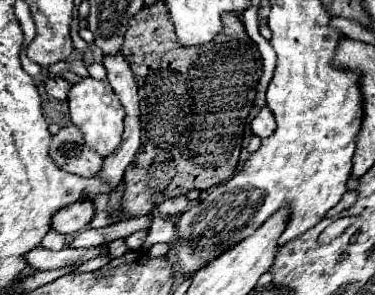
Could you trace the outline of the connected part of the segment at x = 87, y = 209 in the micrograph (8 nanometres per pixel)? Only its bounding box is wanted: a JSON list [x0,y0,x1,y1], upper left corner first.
[52,200,94,234]

